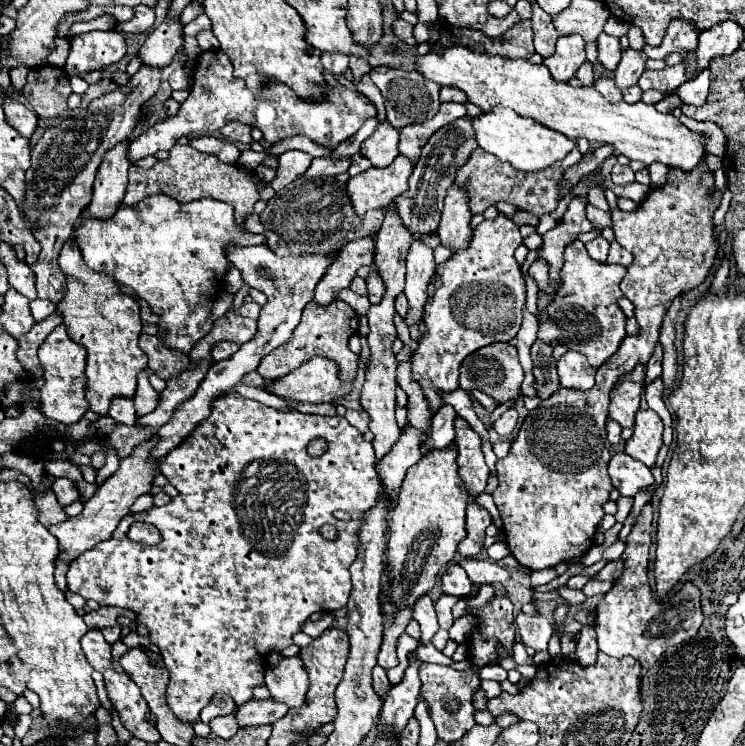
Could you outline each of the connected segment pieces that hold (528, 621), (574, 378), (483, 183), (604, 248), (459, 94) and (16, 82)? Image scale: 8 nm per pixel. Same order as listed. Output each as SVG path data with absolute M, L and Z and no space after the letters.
M519 613L515 617L517 621L517 627L519 627L519 635L521 635L521 641L527 645L527 647L533 647L535 651L547 651L547 643L553 635L553 629L551 625L547 623L547 619L543 619L541 615L525 615L525 613Z
M567 351L557 361L557 373L559 373L561 387L567 387L567 389L589 391L595 385L595 379L593 379L595 369L585 361L583 355L575 351Z
M477 147L473 151L473 155L467 159L465 167L461 167L461 171L457 171L455 183L459 187L465 187L467 195L469 195L469 211L473 215L483 213L487 207L491 207L497 201L505 201L517 209L523 209L523 211L529 211L531 215L541 217L541 215L549 215L557 209L557 203L563 193L563 173L567 167L575 165L581 157L583 155L579 151L571 151L563 161L551 165L549 169L545 169L541 173L539 171L523 173L523 171L509 167L509 163L501 163L495 155L489 155L487 151L481 151L481 147Z
M597 237L597 239L593 239L593 241L587 243L587 251L589 251L591 259L595 259L599 263L605 263L607 251L609 251L609 243L603 237Z
M443 87L439 99L441 101L455 101L455 103L465 103L467 101L465 93L461 89L457 89L457 87Z
M13 67L13 71L9 71L9 77L11 77L11 83L15 89L21 89L25 85L27 73L29 73L27 67Z

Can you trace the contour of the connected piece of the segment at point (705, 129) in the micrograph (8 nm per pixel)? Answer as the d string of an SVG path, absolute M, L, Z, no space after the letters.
M683 114L680 116L679 121L688 129L691 129L691 131L705 133L709 136L709 140L707 140L706 145L708 154L719 157L723 157L725 155L725 142L727 145L727 140L723 131L715 123L710 121L698 122Z

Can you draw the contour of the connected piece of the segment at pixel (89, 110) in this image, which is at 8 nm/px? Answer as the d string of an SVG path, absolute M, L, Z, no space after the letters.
M141 65L127 87L113 89L103 97L83 103L71 111L69 117L63 119L57 127L49 127L31 149L31 167L27 171L21 215L25 219L25 225L29 225L33 231L33 237L41 243L39 263L33 265L39 299L49 299L53 303L59 303L63 299L67 277L59 269L57 261L61 247L73 235L73 227L77 225L81 211L91 201L93 181L103 155L131 135L133 127L137 125L141 105L159 89L161 71L163 69Z

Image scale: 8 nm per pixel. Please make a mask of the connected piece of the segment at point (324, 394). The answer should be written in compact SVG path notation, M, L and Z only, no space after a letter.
M313 357L285 377L267 381L263 387L285 401L327 403L351 391L351 383L337 379L337 365L331 359Z

